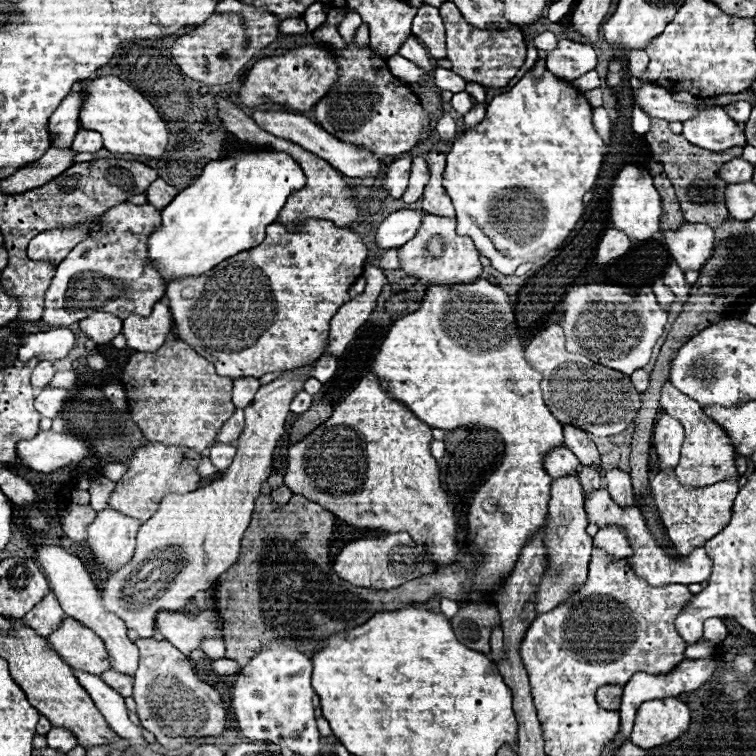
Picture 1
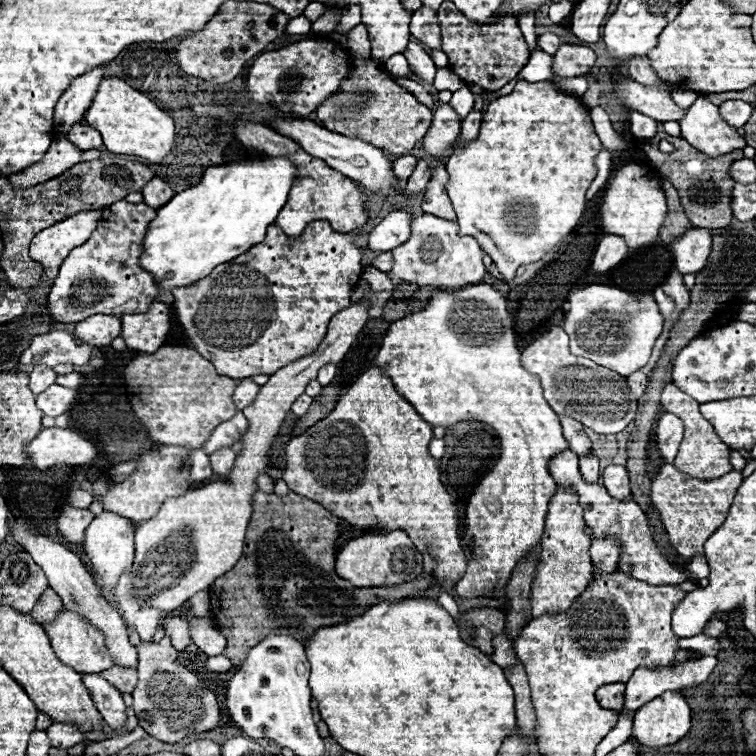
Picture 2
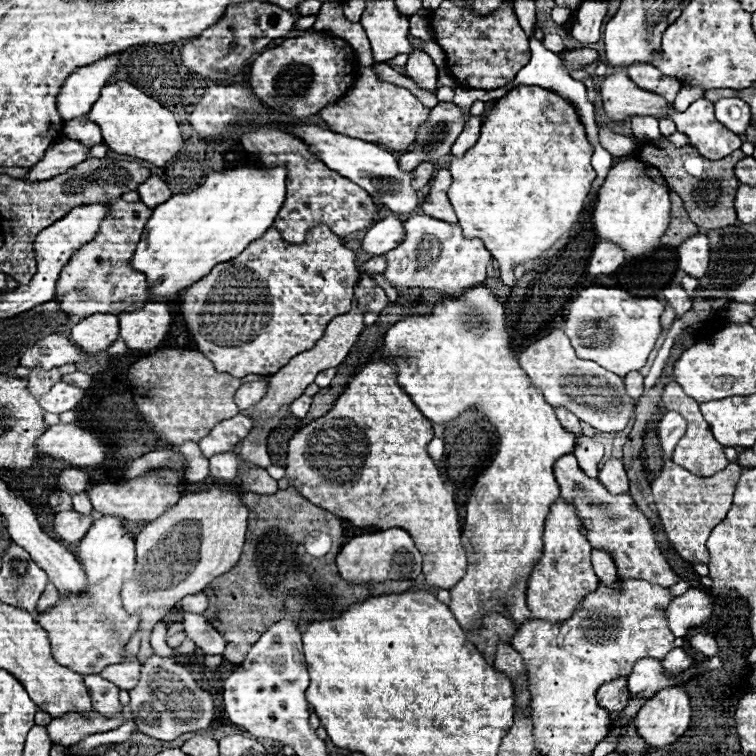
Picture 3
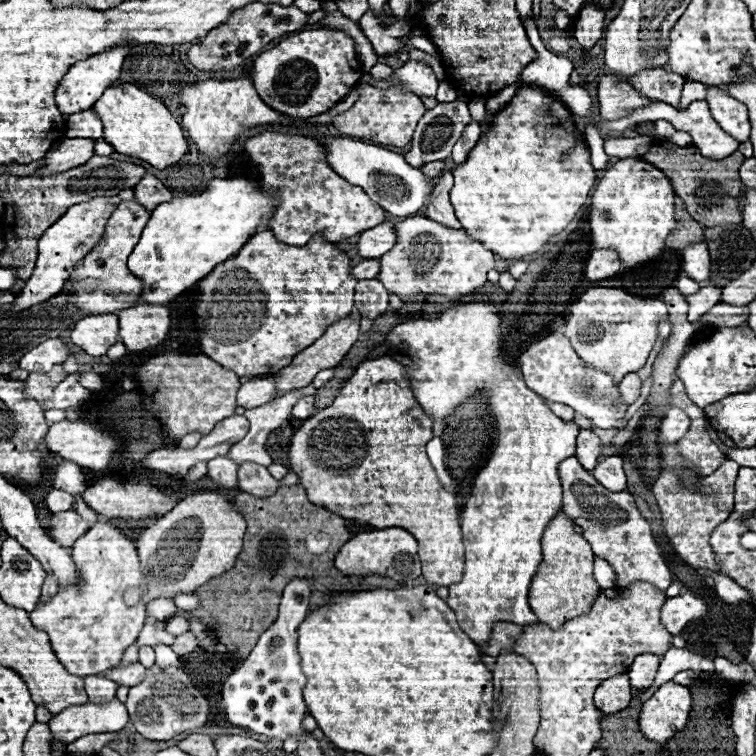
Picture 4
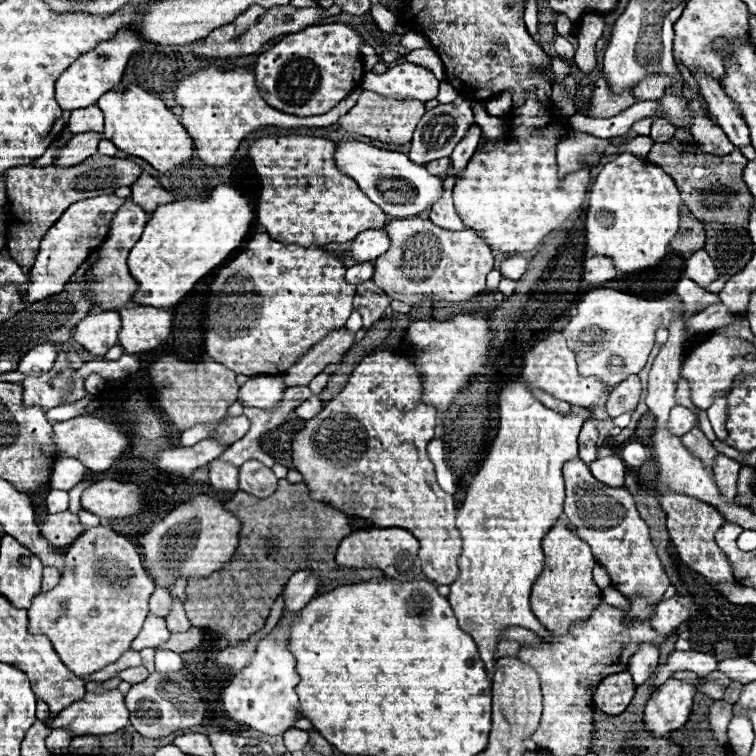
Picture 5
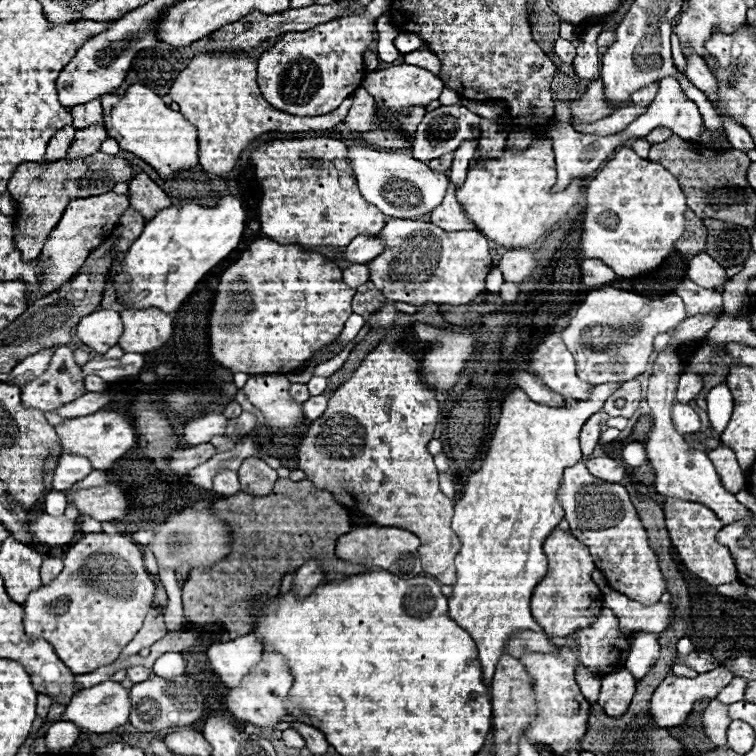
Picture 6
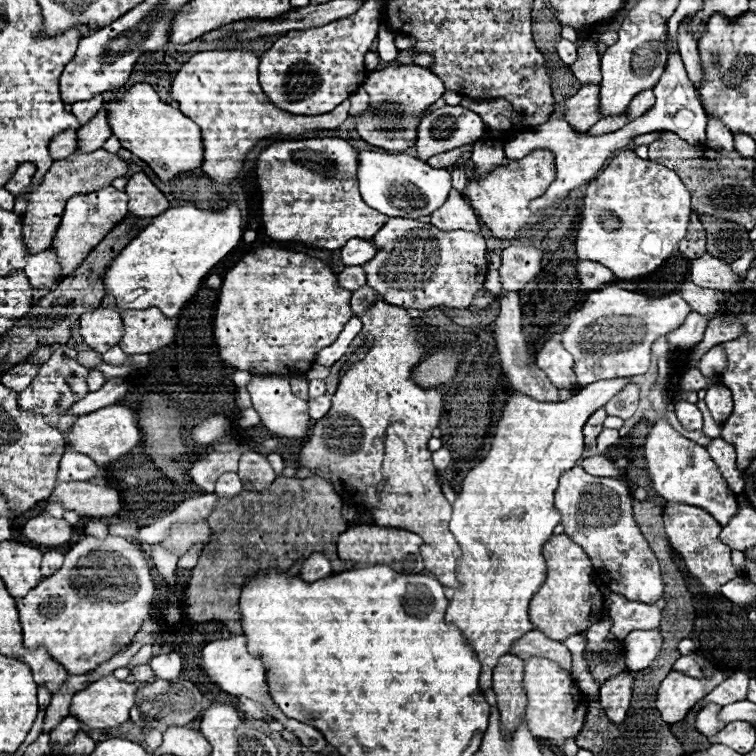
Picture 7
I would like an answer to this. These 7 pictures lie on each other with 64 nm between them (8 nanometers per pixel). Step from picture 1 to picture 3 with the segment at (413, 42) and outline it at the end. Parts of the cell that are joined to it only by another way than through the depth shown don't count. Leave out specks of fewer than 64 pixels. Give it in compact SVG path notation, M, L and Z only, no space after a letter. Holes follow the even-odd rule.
M414 46L414 50L408 54L408 64L406 64L404 76L412 78L420 88L424 88L428 92L436 92L438 68L434 66L432 58L426 52L422 52L418 46Z

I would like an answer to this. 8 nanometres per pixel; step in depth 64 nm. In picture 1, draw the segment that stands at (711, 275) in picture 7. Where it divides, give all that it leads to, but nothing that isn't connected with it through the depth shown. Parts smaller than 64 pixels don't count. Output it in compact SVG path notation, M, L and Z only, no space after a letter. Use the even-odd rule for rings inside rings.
M684 222L676 230L662 230L664 242L672 258L682 270L700 270L710 258L714 230L706 224Z

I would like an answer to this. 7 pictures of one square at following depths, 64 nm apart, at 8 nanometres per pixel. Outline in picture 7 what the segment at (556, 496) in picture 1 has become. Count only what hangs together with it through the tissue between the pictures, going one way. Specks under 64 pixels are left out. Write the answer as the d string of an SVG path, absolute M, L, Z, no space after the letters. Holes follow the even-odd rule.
M552 534L544 544L546 558L546 580L530 602L530 620L552 640L566 640L572 634L580 634L602 616L602 594L592 580L592 562L588 554L572 542L566 534Z

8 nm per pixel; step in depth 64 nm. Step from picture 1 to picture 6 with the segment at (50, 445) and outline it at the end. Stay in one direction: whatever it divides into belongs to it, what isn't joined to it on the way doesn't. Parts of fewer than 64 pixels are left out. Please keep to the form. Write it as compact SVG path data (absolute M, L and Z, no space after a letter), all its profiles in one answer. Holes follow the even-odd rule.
M96 412L90 416L80 416L72 420L64 420L56 426L56 434L60 438L62 454L84 454L90 460L94 470L108 470L120 456L124 456L136 442L134 430L126 414L120 412Z

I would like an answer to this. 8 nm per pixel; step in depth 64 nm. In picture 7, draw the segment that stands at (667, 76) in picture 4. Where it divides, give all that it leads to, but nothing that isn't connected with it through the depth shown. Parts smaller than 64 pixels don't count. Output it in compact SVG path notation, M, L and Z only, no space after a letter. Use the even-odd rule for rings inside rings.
M642 90L640 94L636 94L636 98L632 98L632 102L630 102L630 106L628 106L628 118L634 120L634 118L638 118L640 114L644 114L644 112L652 106L654 100L656 100L656 98L654 98L652 90Z

